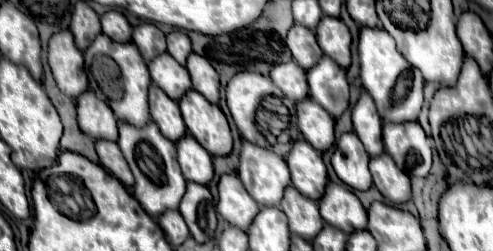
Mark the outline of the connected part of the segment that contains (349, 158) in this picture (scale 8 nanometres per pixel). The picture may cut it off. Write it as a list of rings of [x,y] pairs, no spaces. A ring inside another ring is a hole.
[[[344,132],[332,152],[332,166],[338,178],[354,190],[370,188],[372,176],[368,170],[368,160],[370,156],[364,150],[360,138],[354,132]]]

